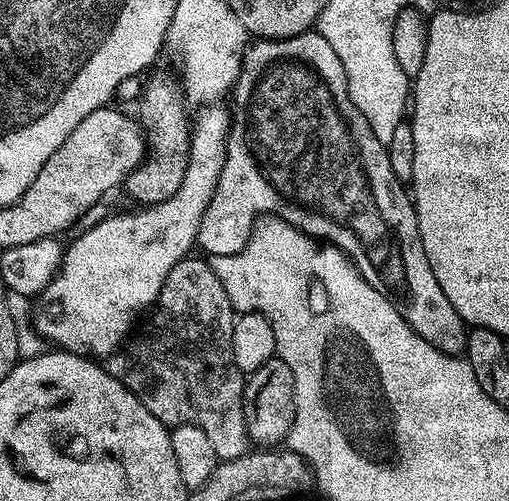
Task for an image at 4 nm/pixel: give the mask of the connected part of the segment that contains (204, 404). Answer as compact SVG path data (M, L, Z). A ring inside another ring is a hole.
M191 254L181 262L177 262L177 266L173 266L173 270L169 270L169 278L165 278L165 286L161 286L161 294L158 300L155 301L153 311L150 313L150 315L152 314L151 325L140 336L132 335L120 347L119 351L113 352L106 357L105 367L108 374L113 378L117 378L117 382L121 382L121 386L125 386L131 391L137 398L137 402L141 402L141 406L145 406L145 410L149 410L149 414L153 414L153 418L157 418L161 423L171 428L179 428L183 424L192 424L201 430L205 430L205 435L209 437L209 443L213 445L213 450L217 450L220 461L224 461L243 456L249 450L247 423L245 422L245 410L243 409L245 374L239 369L237 362L233 362L233 326L235 325L237 313L231 307L229 294L225 294L225 286L221 286L221 278L217 278L214 267L206 259L203 260L198 260L195 254Z

